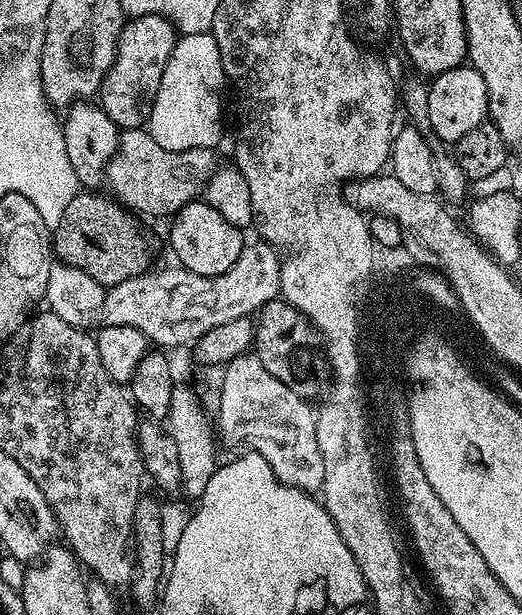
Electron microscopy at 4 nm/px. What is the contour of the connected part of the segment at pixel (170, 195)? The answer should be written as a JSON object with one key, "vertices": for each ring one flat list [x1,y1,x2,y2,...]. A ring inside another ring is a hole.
{"vertices":[[148,129,121,130,117,139,117,151,105,167,104,181,107,186,109,182,113,189,112,197,130,211,138,215,150,214,153,218,168,219,204,191,214,165,213,153,212,149,203,148,171,152,155,144]]}

